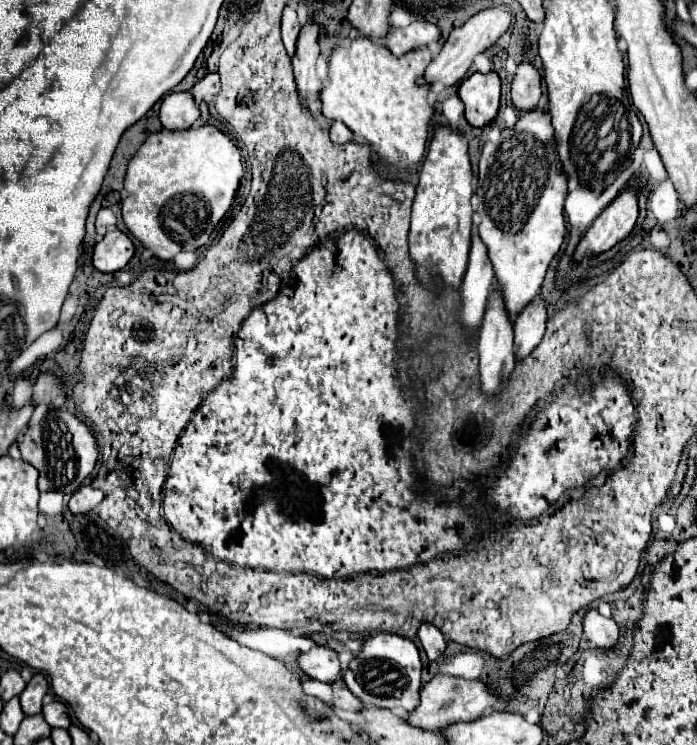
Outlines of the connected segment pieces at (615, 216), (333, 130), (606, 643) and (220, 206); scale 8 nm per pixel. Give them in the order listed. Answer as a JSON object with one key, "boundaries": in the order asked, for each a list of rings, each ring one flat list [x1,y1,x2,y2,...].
{"boundaries":[[[630,187,620,193,620,197,606,207,594,225,586,231,580,241,574,259,580,261,584,255,596,255,608,251,618,241,630,235,638,219,638,187]],[[334,121,334,123,332,123,332,127,330,127,330,139,332,139,334,143,344,145,344,143,352,141,352,137,354,137,354,133,352,133,342,121]],[[588,609,584,619,582,619,584,635,590,641,590,645,600,647,600,649,610,649,618,641,618,625,614,619,602,617,596,609]],[[188,91,170,93,160,107,164,129,152,133,128,163,124,181,126,197,122,201,124,225,162,261,170,261,180,251,204,247,216,223,230,209,240,187,240,151,218,127,192,127,198,117,200,109]]]}

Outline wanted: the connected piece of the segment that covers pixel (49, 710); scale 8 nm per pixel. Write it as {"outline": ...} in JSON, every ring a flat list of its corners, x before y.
{"outline":[[52,701,52,703,44,705,42,717,44,717,44,721,46,721,52,729,56,729,56,727,68,729,68,727,70,727,70,717,68,717,66,705,64,705,62,701]]}

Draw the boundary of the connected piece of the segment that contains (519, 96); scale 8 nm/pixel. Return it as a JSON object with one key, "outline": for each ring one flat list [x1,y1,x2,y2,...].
{"outline":[[522,61,512,79,512,103,520,111,534,109,542,95,540,83,542,83,542,79,540,79,538,69,530,61]]}

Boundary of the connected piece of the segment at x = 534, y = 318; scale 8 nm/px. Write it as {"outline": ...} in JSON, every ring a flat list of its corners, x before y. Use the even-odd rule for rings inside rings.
{"outline":[[538,297,530,301,514,319,514,353,516,357,526,357,542,341,546,327,546,305]]}

